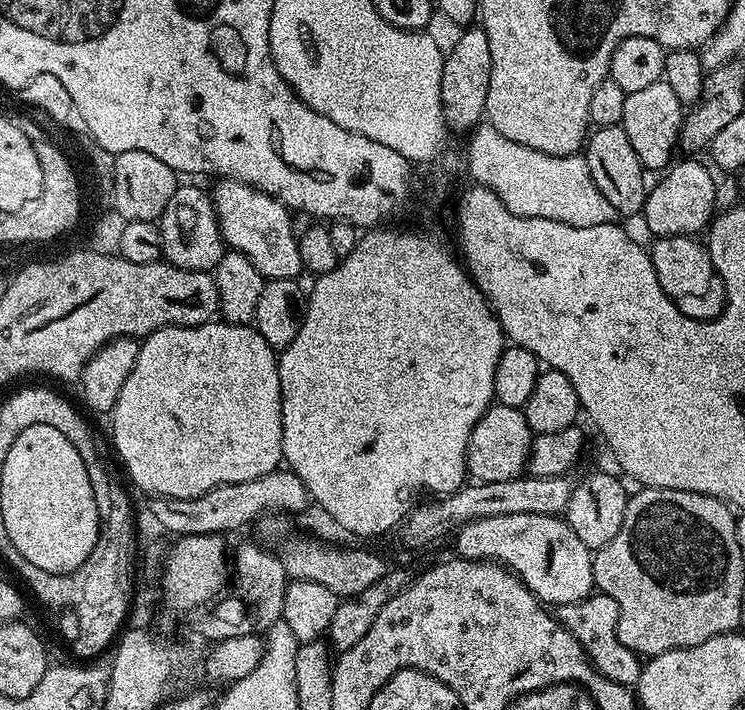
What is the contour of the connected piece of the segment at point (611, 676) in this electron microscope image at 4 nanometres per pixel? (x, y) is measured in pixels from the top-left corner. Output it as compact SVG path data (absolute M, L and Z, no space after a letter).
M593 594L573 604L561 604L554 615L561 626L574 637L588 655L588 662L604 675L605 680L631 689L640 680L644 669L641 657L631 652L618 638L618 614L620 607L614 598L603 594Z

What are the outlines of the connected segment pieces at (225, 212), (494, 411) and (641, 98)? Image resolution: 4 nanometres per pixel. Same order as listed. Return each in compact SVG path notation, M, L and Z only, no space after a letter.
M227 178L217 179L215 183L216 189L211 189L210 195L225 245L231 251L248 256L265 281L296 280L301 275L302 265L298 238L291 230L293 213L290 209L281 200L267 196L251 184Z
M493 403L474 426L468 443L466 472L473 481L481 484L515 480L528 467L534 433L526 422L523 411L505 404Z
M662 78L654 82L654 86L628 93L622 127L626 130L626 138L630 138L630 146L634 146L634 154L638 154L645 169L664 170L673 163L672 151L677 151L680 127L684 124L685 115L685 105L680 103L678 94L674 94L674 90L670 90L670 86Z

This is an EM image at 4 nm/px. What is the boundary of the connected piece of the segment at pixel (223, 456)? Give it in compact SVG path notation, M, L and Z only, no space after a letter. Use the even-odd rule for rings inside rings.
M209 322L199 324L196 328L160 328L152 332L149 336L143 337L138 362L134 362L134 370L130 370L130 378L126 378L126 386L122 386L122 394L118 394L118 402L112 407L110 413L112 419L112 444L116 447L116 452L120 455L120 460L124 463L124 468L128 471L128 476L144 492L149 492L149 497L163 498L166 500L189 500L206 495L211 488L217 488L223 484L233 484L234 482L250 482L254 478L262 478L262 474L270 474L275 468L281 467L284 451L282 450L282 406L280 405L280 366L278 363L277 349L272 348L262 338L262 334L257 332L255 327L246 324L230 324L227 322Z

